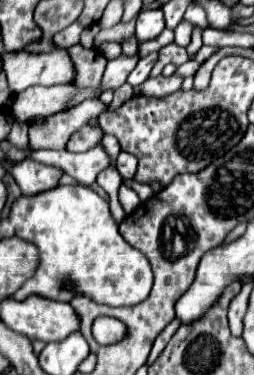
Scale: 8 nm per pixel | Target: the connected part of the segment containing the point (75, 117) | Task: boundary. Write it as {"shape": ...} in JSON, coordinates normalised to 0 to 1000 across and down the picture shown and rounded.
{"shape":[[[339,264],[252,301],[197,307],[173,339],[118,333],[118,349],[110,349],[118,392],[126,397],[256,397],[276,360],[307,349],[354,317],[378,317],[402,296],[417,296],[417,280],[394,264]]]}

